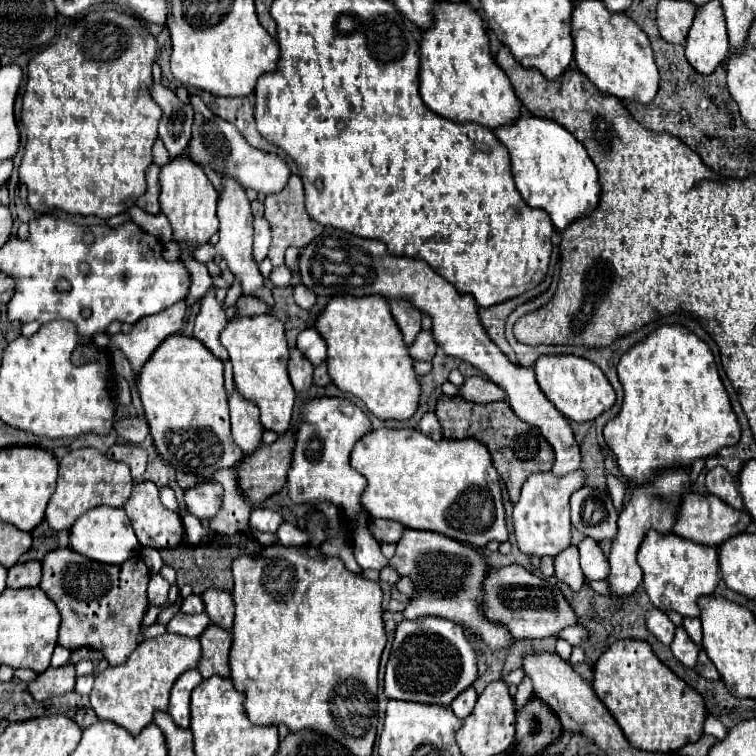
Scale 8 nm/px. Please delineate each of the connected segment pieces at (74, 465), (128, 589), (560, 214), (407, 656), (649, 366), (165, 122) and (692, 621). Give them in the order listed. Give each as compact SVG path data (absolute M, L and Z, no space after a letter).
M79 448L71 450L63 456L59 464L59 478L57 478L57 490L49 500L45 518L53 530L65 530L75 524L83 512L95 508L95 506L115 506L121 508L133 488L133 478L129 472L129 466L123 462L113 462L107 456L99 454L95 448Z
M71 548L49 552L43 560L39 588L57 604L61 612L59 644L67 650L99 650L111 666L119 666L137 646L137 634L147 610L149 568L141 558L129 558L119 566L93 562Z
M523 114L511 126L499 126L493 132L509 150L511 174L519 194L529 206L543 208L557 230L563 230L575 218L597 208L601 194L597 168L583 144L555 120Z
M445 618L401 620L395 630L391 656L385 670L385 696L423 704L449 706L453 698L477 678L477 654L463 628Z
M661 326L643 342L629 348L617 366L625 398L619 414L603 428L607 446L613 450L621 474L633 484L645 484L651 476L669 466L691 466L697 458L713 456L719 448L735 446L741 436L737 416L729 404L729 394L719 378L709 346L683 326Z
M153 84L151 92L155 102L163 110L163 118L159 122L159 138L165 142L169 154L183 154L191 138L191 124L193 124L191 104L181 102L163 84Z
M683 618L683 630L691 636L695 644L701 644L701 622L699 618Z

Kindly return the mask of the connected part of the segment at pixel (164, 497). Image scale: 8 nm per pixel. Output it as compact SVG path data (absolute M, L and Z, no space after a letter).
M161 486L159 488L159 494L161 494L161 502L165 508L173 510L173 512L179 512L179 504L177 504L177 498L173 494L173 488L167 488L167 486Z

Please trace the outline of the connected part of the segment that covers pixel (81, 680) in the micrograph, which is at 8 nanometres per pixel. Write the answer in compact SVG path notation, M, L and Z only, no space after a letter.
M95 674L79 676L79 678L77 678L77 686L75 686L75 692L83 694L83 696L89 696L89 694L91 694L91 688L93 688L93 682L95 682Z

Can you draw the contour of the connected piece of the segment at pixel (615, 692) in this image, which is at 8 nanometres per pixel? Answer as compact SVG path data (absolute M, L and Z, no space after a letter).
M617 640L607 652L599 656L593 666L591 688L595 696L607 704L611 716L615 716L629 744L645 752L675 752L689 742L697 742L703 736L703 720L707 716L703 698L689 688L681 678L677 678L653 652L653 648L643 640Z

